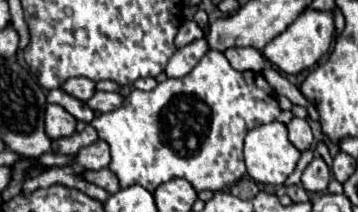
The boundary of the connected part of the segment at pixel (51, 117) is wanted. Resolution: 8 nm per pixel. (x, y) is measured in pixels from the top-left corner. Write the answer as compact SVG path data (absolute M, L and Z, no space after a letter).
M47 105L45 133L51 139L73 135L75 133L75 123L77 123L77 119L73 115L69 115L63 107L59 107L59 105Z

